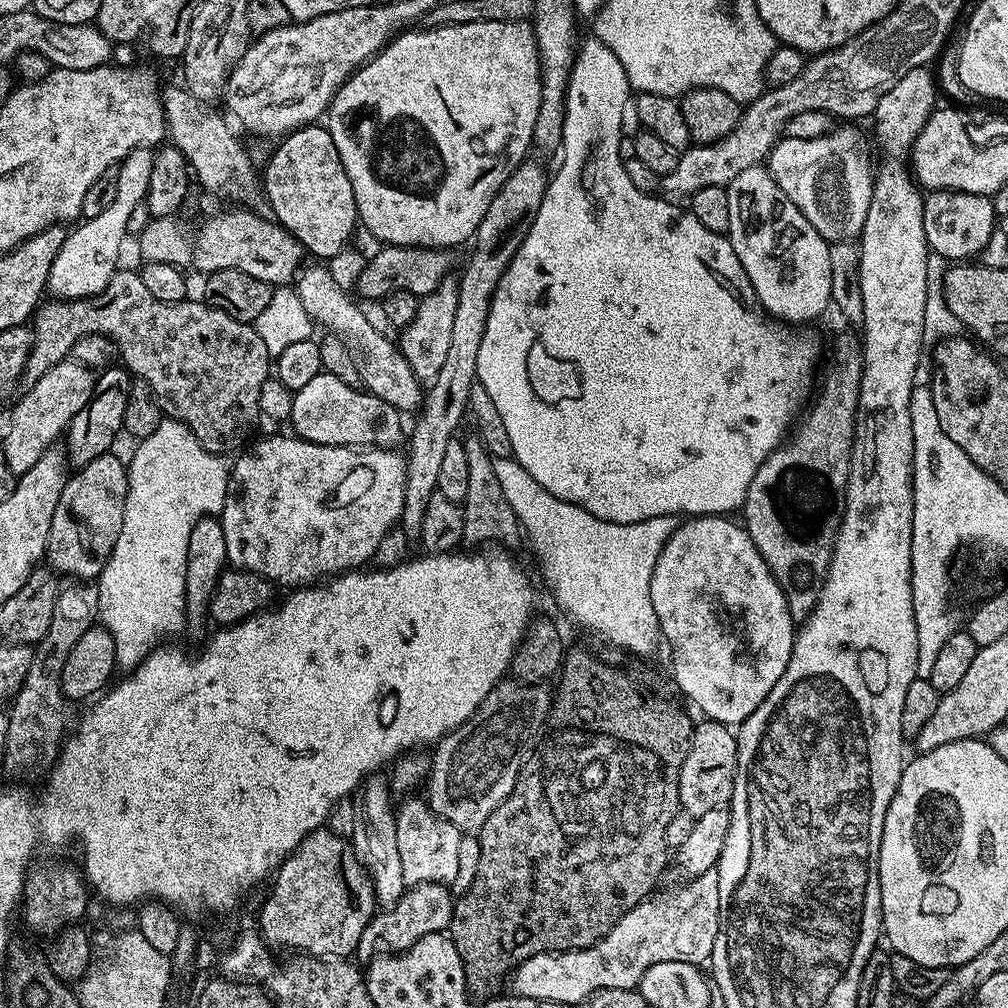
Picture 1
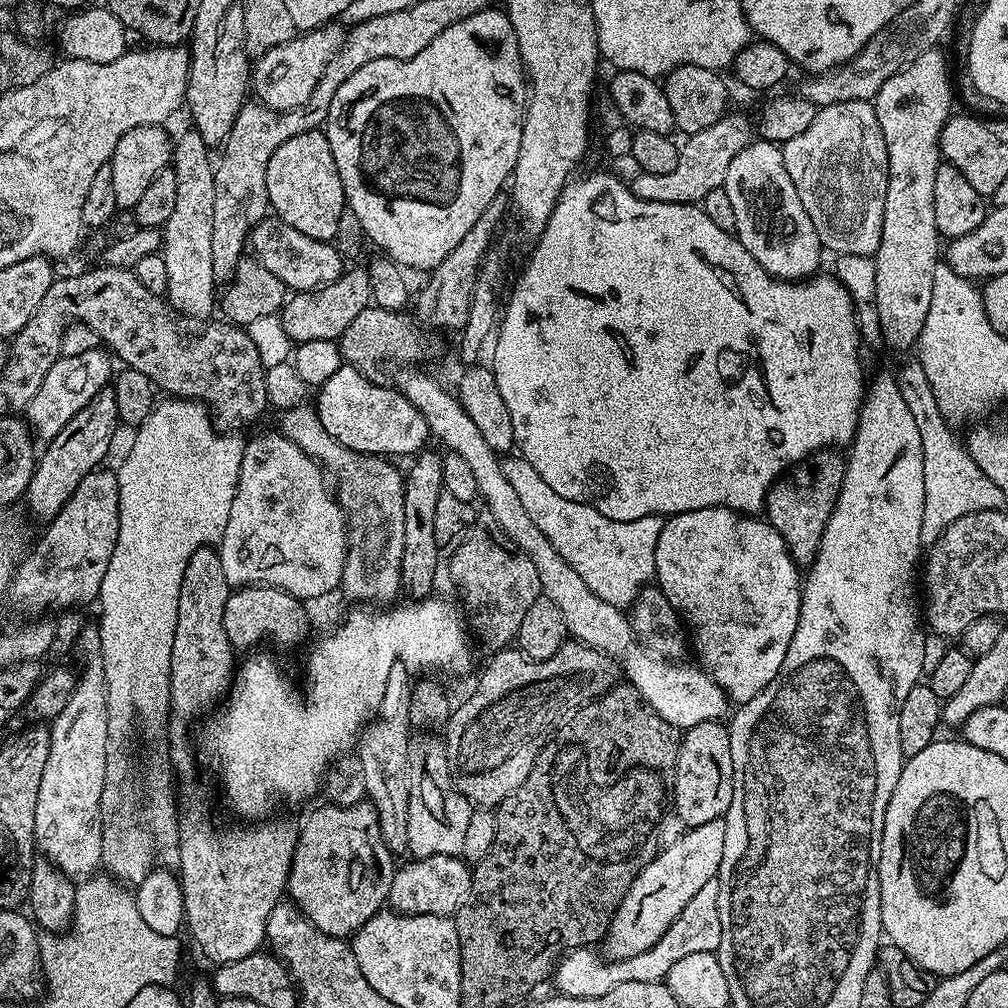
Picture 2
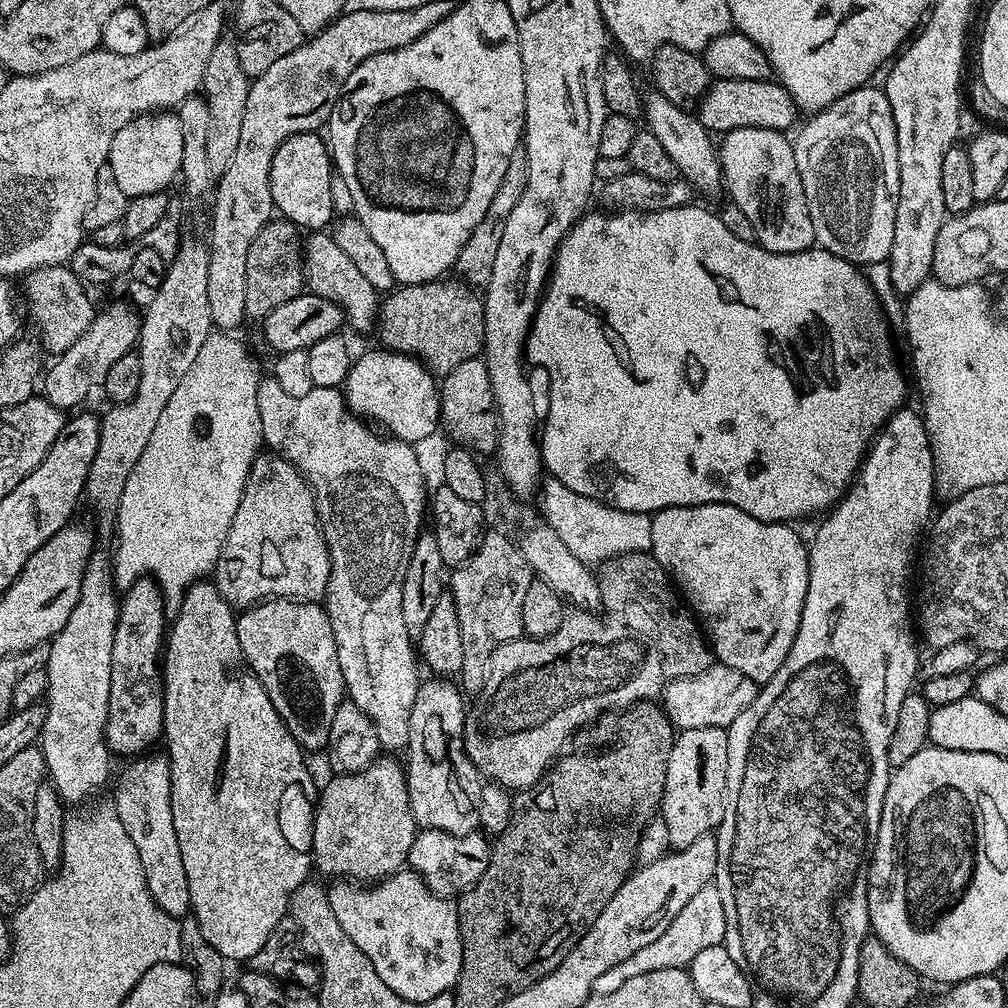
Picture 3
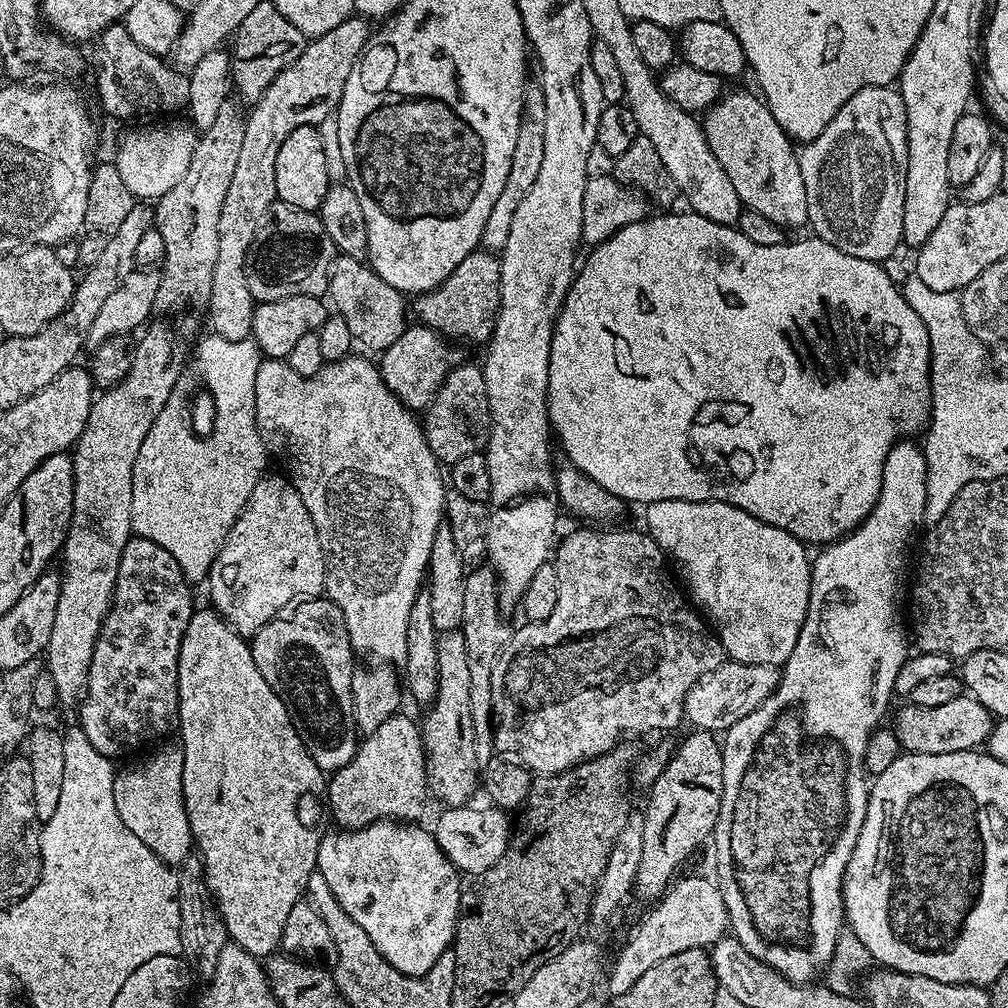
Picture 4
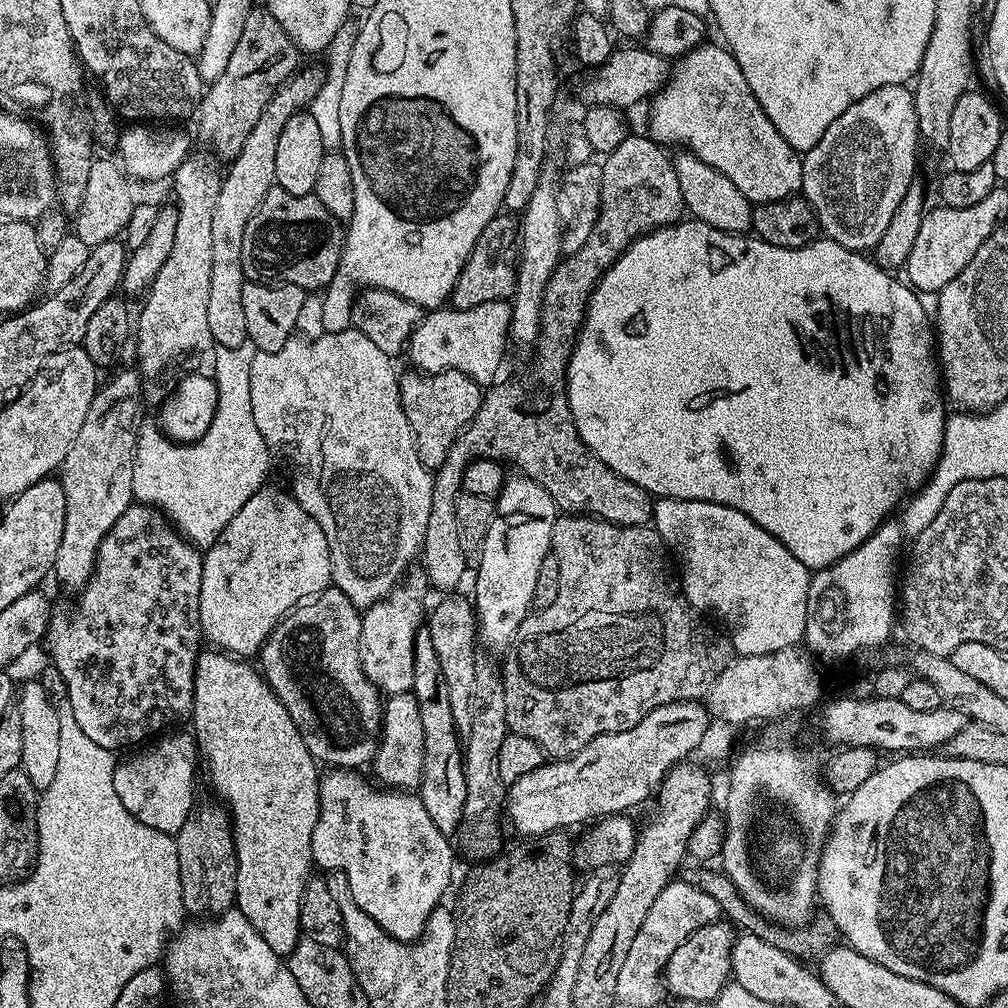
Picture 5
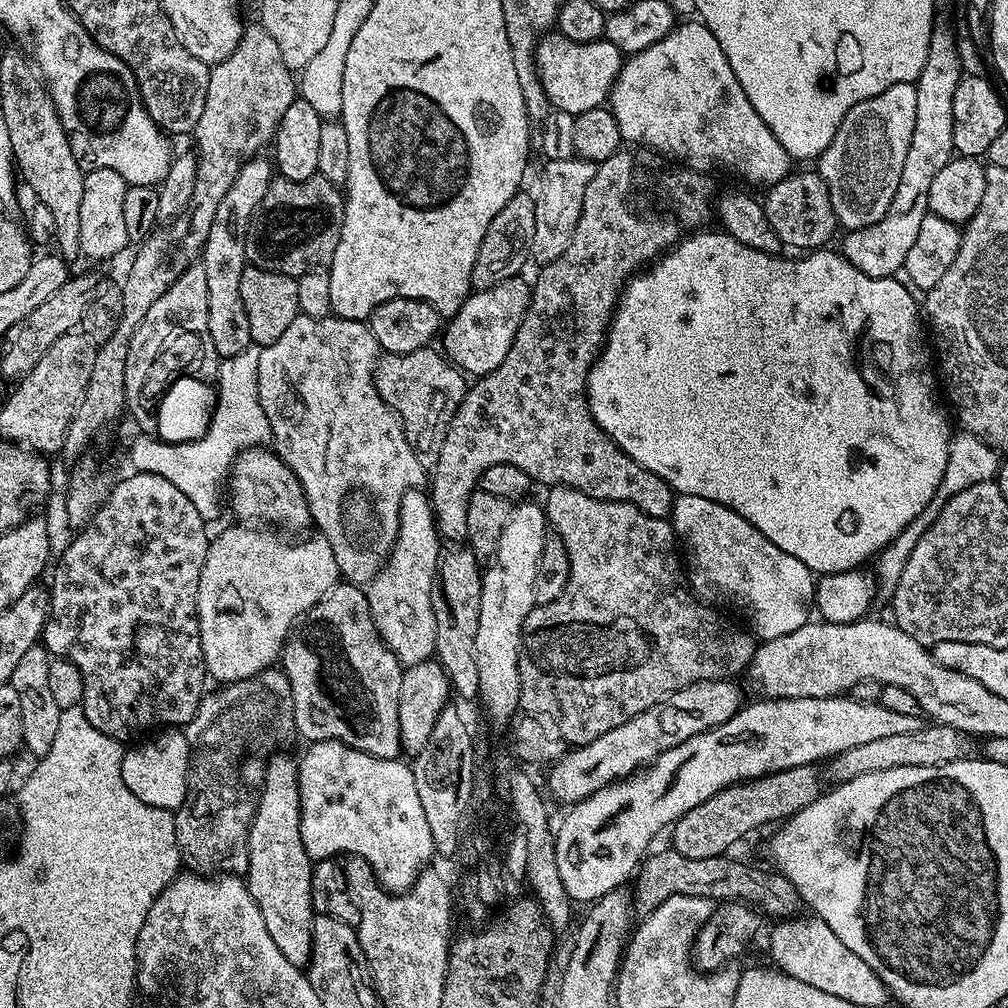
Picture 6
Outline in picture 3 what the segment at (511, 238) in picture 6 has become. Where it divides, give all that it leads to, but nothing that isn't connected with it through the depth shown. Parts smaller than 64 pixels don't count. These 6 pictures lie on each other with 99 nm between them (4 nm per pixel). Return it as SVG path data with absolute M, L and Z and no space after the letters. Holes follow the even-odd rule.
M441 278L439 280L431 280L425 284L406 284L397 287L395 290L387 293L383 297L380 314L378 317L378 333L380 332L379 343L385 349L394 352L406 352L409 356L415 356L425 368L429 369L433 376L443 378L450 374L450 370L454 370L454 366L462 366L462 362L467 360L475 360L484 351L484 302L481 293L475 287L469 286L456 278Z

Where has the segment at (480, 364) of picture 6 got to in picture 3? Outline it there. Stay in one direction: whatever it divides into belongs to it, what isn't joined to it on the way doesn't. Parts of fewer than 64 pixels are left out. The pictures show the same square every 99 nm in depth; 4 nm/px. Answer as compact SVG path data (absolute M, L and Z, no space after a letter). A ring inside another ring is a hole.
M376 346L373 352L364 352L361 356L359 353L353 359L342 391L348 407L357 416L375 422L389 437L404 440L413 446L427 438L428 428L441 423L437 377L415 356L409 356L406 352Z

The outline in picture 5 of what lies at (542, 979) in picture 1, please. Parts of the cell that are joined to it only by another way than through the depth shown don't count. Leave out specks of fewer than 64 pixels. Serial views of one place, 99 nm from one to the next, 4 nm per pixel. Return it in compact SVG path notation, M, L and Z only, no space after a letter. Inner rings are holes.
M673 879L672 883L658 894L654 906L650 906L650 914L646 914L646 922L642 922L642 930L634 937L630 945L630 954L626 954L626 962L618 974L618 990L616 996L623 996L629 1004L648 1005L658 995L664 995L656 989L658 975L664 974L664 968L670 962L670 954L697 932L702 926L717 923L722 913L718 902L706 894L693 882Z

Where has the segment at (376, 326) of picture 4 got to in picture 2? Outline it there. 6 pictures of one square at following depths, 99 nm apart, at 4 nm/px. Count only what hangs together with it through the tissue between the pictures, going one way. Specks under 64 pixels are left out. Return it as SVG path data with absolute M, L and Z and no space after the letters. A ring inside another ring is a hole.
M265 218L255 224L250 237L250 252L262 266L266 266L266 270L270 270L270 274L274 274L274 278L283 282L285 289L293 293L324 288L339 280L346 271L345 257L335 243L306 238L306 234L294 230L294 226L286 226L286 222L278 218Z

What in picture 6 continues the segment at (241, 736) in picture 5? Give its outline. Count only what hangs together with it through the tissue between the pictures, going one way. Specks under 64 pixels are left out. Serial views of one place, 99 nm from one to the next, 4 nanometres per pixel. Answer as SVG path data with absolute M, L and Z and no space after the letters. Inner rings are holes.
M276 754L271 757L272 760L268 764L268 769L264 772L264 789L260 792L260 802L255 805L255 816L250 826L250 834L248 835L248 870L246 873L246 883L250 894L254 898L254 902L258 902L258 910L262 910L262 918L266 921L266 931L270 933L270 938L274 938L274 942L278 946L278 951L286 957L286 962L293 964L295 968L307 969L310 958L312 957L312 869L314 862L306 854L306 850L302 846L302 830L300 829L300 791L298 790L298 774L300 769L295 759L291 760L288 756L280 756Z

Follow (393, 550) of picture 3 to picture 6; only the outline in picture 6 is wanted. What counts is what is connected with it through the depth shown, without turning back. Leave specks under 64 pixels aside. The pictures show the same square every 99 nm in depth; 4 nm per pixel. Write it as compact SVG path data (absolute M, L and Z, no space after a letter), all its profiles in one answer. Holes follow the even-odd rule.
M299 315L290 322L290 327L278 338L278 342L266 344L260 348L258 358L258 398L262 410L266 410L266 422L270 422L270 430L274 441L274 451L290 466L290 470L298 478L302 490L308 499L308 509L312 515L312 524L317 528L319 535L330 542L330 550L334 550L334 562L338 562L338 570L345 581L357 586L364 586L379 574L380 568L388 560L392 547L396 544L399 528L400 500L403 496L421 487L423 480L426 480L426 468L423 468L421 457L406 442L406 434L402 430L402 422L397 418L396 413L382 402L382 398L376 389L376 362L378 349L372 329L363 320L341 320L339 316L326 315L322 318L310 318L306 315Z

